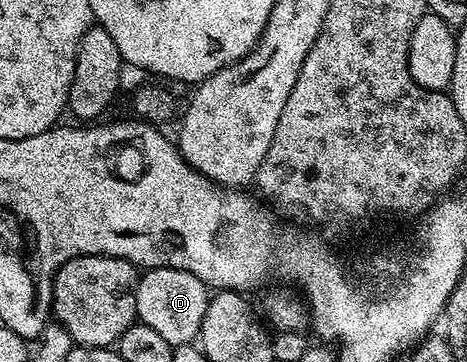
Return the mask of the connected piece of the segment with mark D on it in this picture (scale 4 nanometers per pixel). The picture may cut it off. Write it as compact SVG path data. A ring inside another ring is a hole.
M150 268L137 282L137 320L151 326L151 330L167 338L169 344L193 344L201 335L203 314L207 314L210 295L210 289L195 278L195 274L174 268Z

